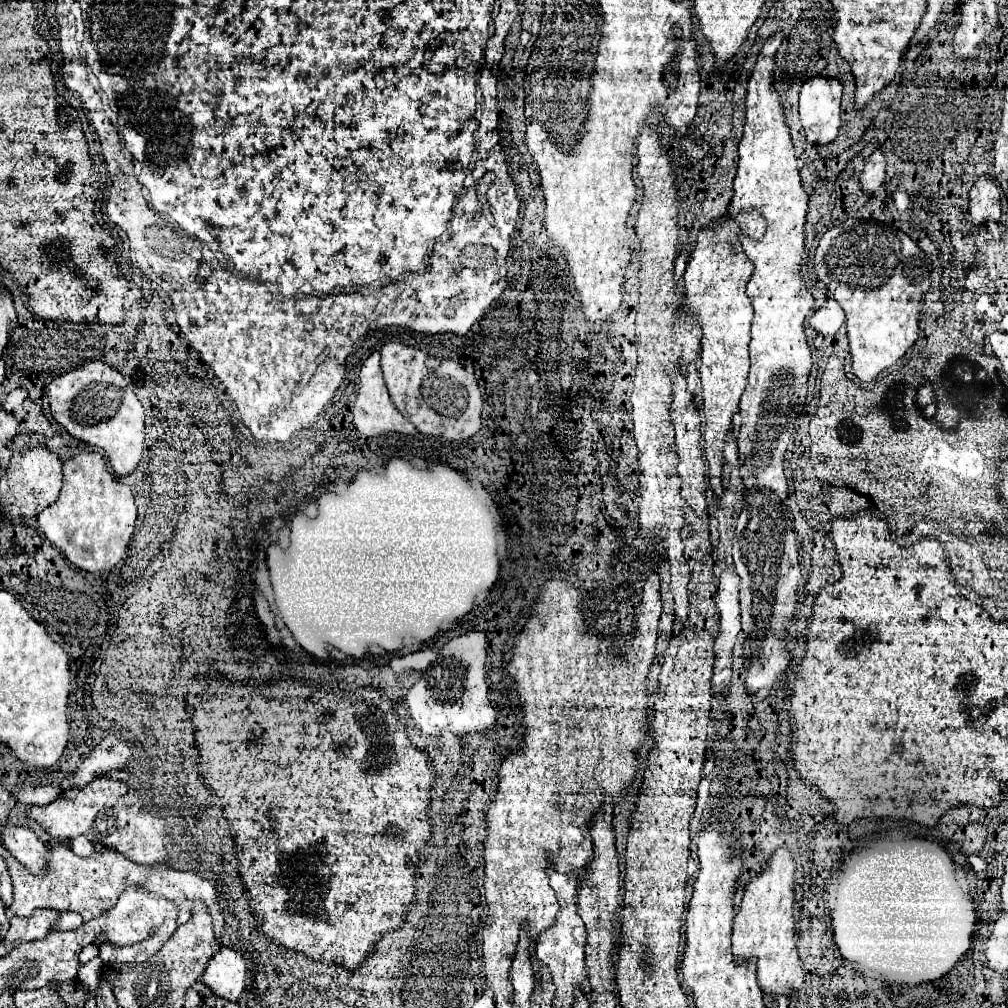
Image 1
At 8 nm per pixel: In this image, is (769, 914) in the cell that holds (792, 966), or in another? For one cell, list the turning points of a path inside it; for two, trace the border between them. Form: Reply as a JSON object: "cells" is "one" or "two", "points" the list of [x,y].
{"cells":"one","points":[[772,944]]}

